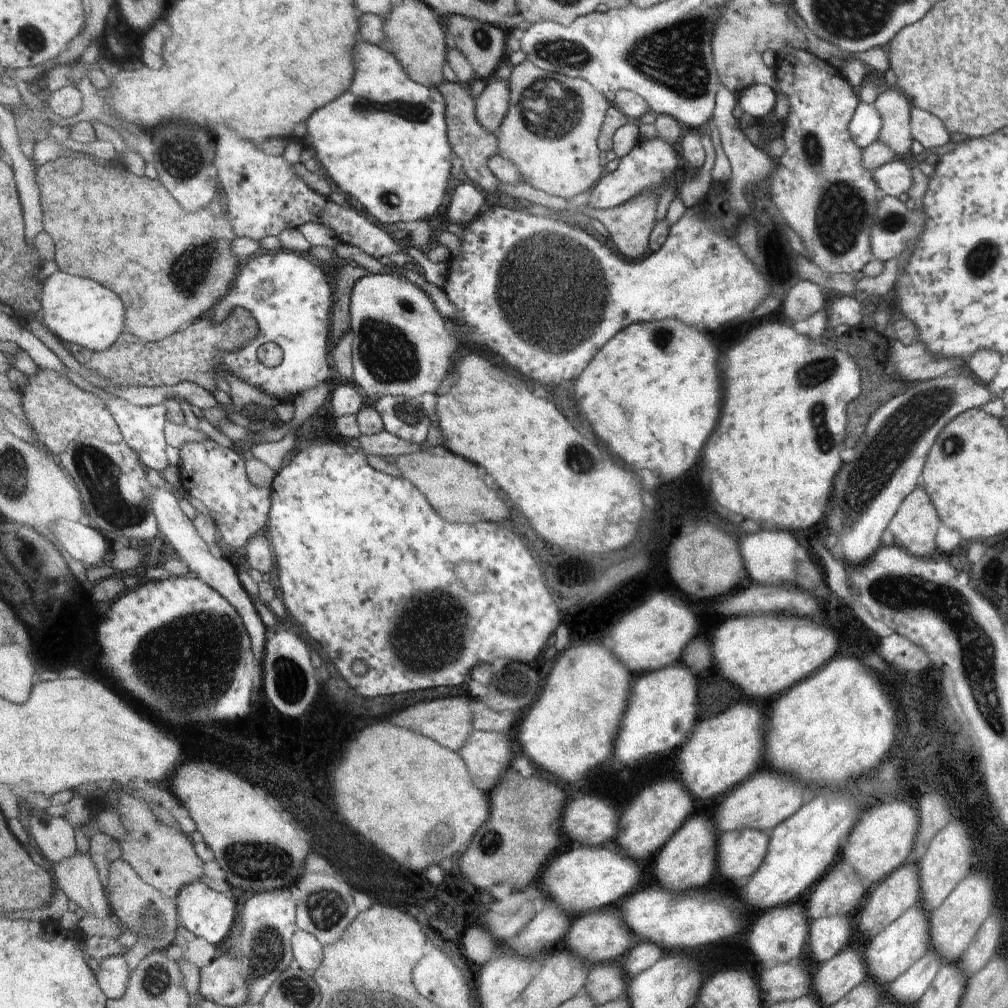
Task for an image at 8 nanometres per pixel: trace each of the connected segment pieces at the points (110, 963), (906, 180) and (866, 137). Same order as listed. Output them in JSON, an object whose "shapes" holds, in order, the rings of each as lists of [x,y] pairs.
{"shapes":[[[[111,955],[100,962],[100,970],[96,972],[100,986],[110,1000],[123,999],[130,988],[133,970],[125,955]]],[[[899,158],[889,160],[872,170],[872,178],[887,196],[898,197],[906,194],[912,186],[912,170]]],[[[859,102],[850,124],[848,134],[858,148],[864,149],[878,140],[882,128],[882,118],[872,104]]]]}

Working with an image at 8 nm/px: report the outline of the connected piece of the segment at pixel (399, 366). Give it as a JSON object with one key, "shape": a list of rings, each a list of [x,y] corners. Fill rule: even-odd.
{"shape":[[[371,274],[362,277],[354,287],[351,317],[355,335],[355,382],[366,390],[369,400],[388,396],[418,398],[428,392],[440,395],[440,388],[450,370],[454,368],[454,354],[460,348],[460,340],[448,330],[446,318],[436,308],[434,300],[409,279],[396,278],[392,274]]]}

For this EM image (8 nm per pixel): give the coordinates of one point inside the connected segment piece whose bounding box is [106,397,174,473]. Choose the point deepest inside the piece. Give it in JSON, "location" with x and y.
{"location":[145,428]}

